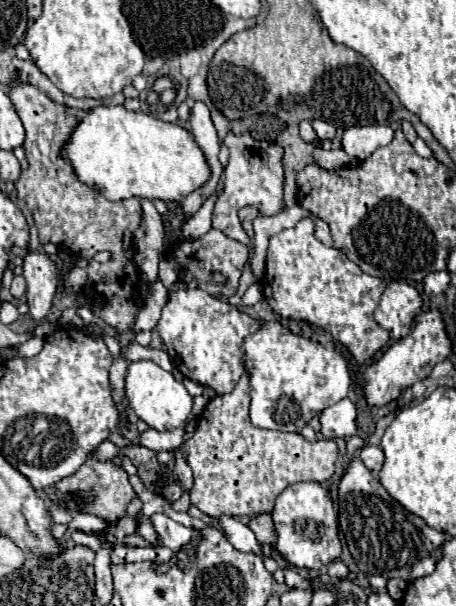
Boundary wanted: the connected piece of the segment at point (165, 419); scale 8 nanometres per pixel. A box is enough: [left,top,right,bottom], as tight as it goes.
[126,359,192,431]

